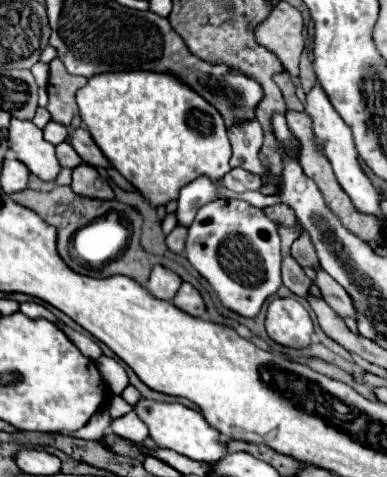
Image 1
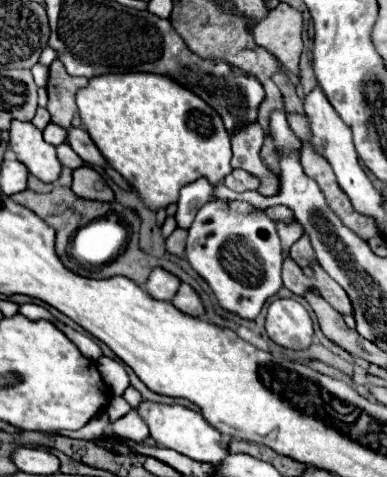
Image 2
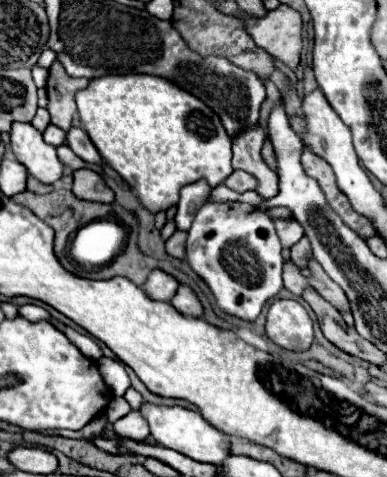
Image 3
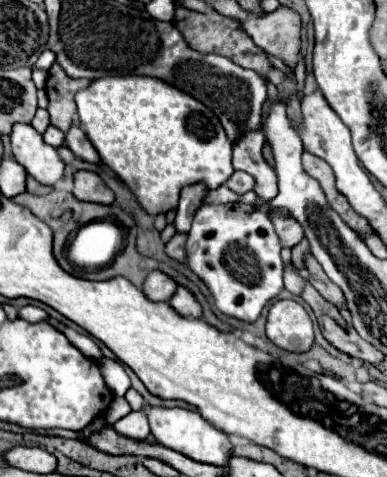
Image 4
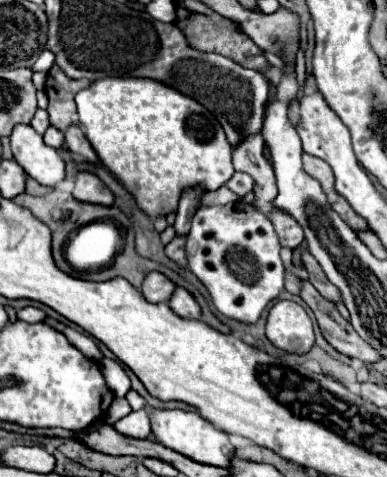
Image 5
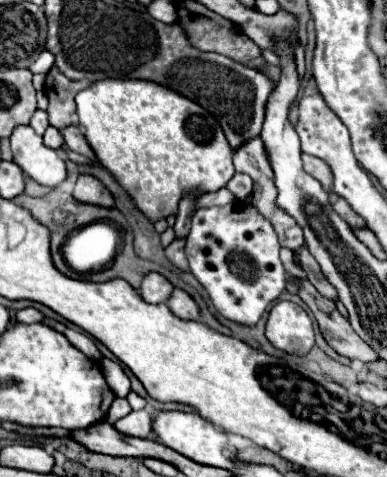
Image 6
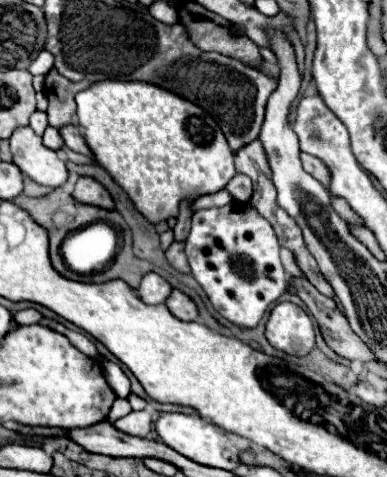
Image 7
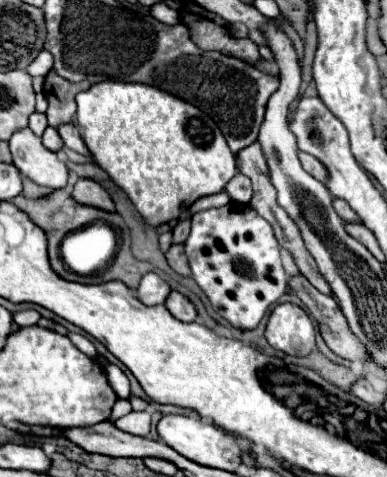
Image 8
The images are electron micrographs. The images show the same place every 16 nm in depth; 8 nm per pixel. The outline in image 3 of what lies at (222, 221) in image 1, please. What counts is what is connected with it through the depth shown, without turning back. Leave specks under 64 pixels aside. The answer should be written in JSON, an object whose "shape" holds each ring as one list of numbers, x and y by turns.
{"shape":[[206,202,188,230,186,260,210,286,220,310,256,320,264,304,282,288,282,246,274,222,246,202]]}

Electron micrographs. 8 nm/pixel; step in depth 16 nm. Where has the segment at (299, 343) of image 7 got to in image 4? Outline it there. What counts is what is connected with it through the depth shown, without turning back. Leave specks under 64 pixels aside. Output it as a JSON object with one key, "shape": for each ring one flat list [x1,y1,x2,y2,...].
{"shape":[[276,300,266,318,266,336,290,352,306,352,314,342,312,320,294,300]]}

